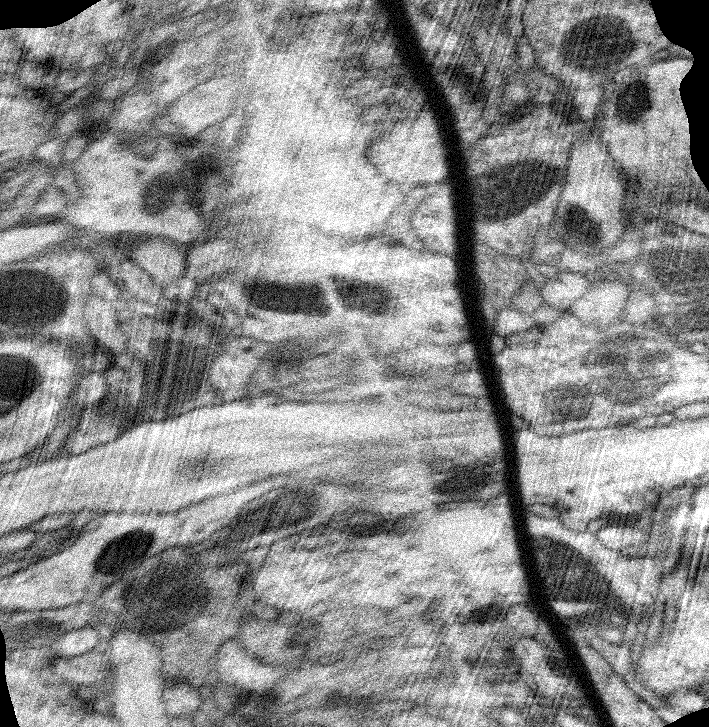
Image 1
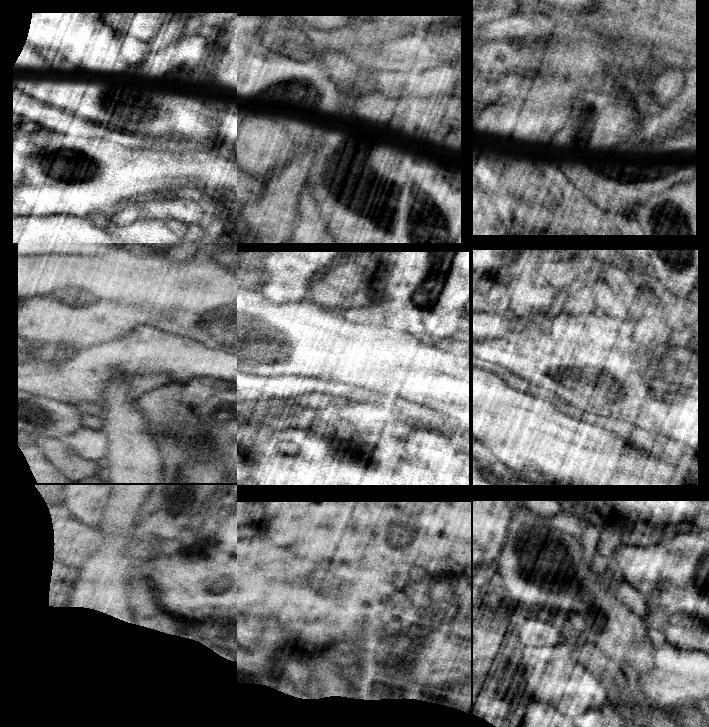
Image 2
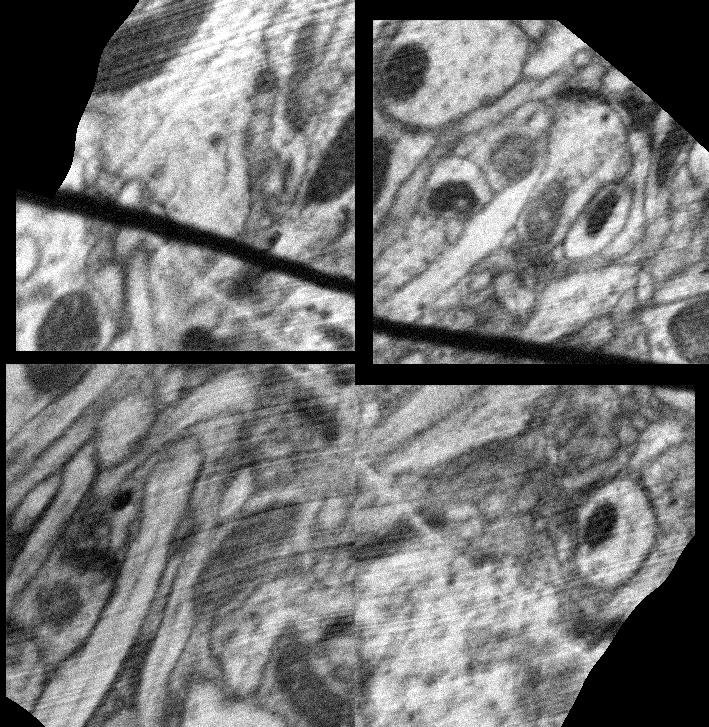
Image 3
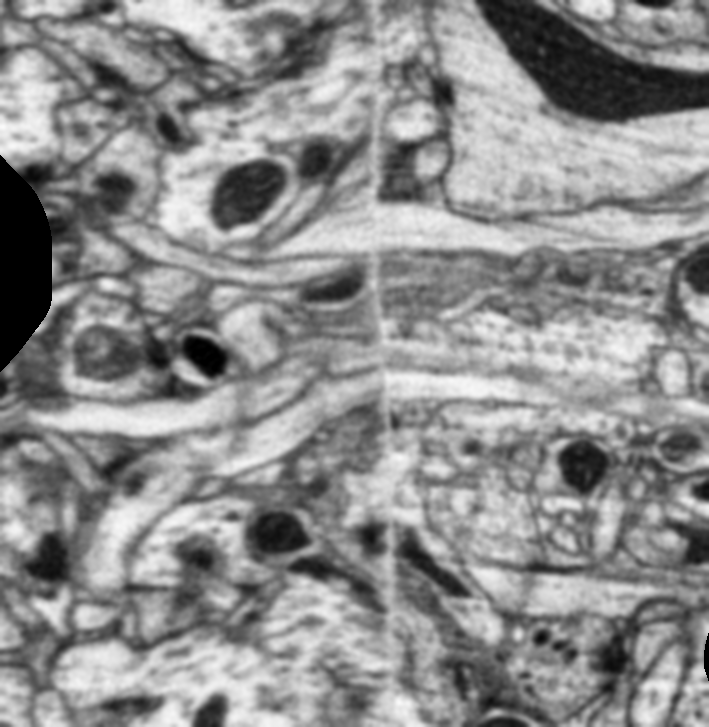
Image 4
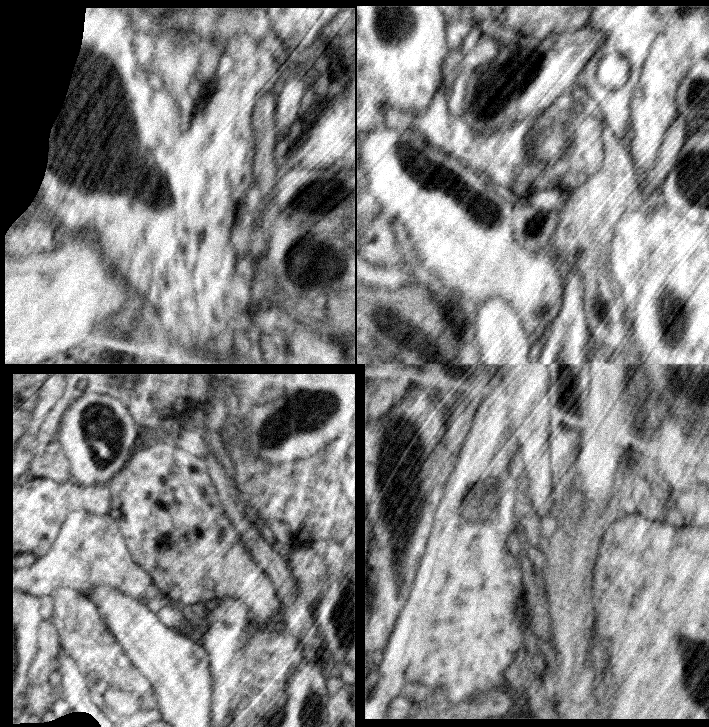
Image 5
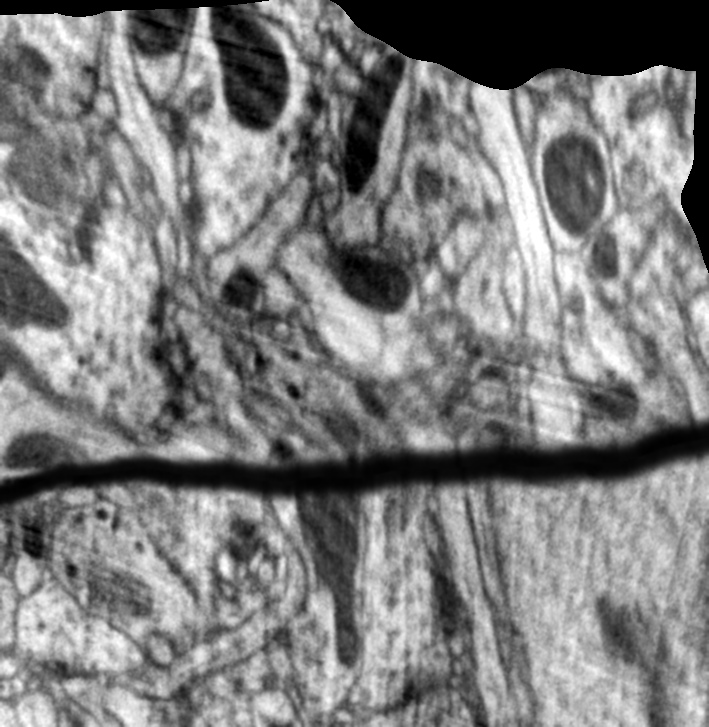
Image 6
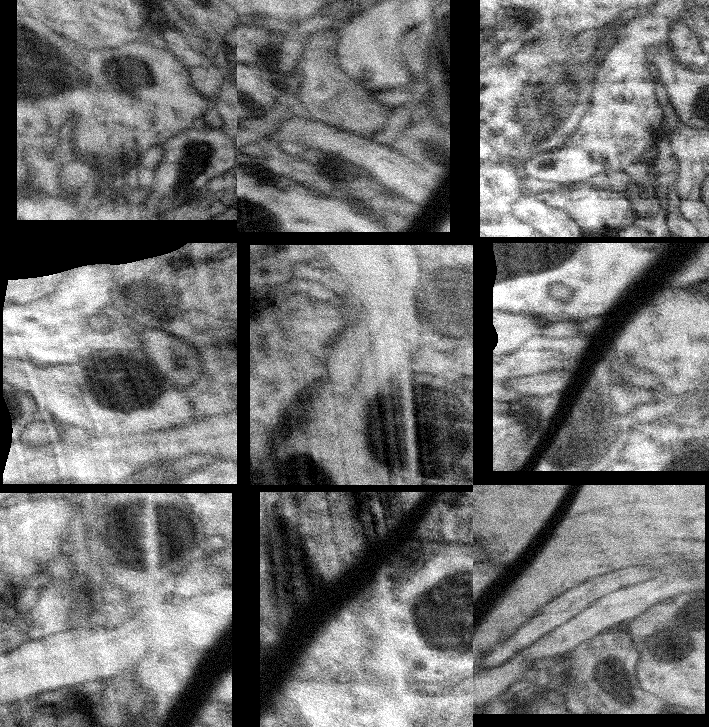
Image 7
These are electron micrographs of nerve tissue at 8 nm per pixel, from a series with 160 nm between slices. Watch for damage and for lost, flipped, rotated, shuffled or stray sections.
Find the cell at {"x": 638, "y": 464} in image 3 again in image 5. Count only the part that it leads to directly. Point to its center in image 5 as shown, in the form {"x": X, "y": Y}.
{"x": 88, "y": 549}

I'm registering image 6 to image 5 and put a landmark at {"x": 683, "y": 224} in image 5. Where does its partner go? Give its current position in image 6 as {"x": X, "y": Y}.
{"x": 568, "y": 248}

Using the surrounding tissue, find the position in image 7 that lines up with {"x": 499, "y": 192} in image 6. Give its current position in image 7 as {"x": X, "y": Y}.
{"x": 147, "y": 471}

